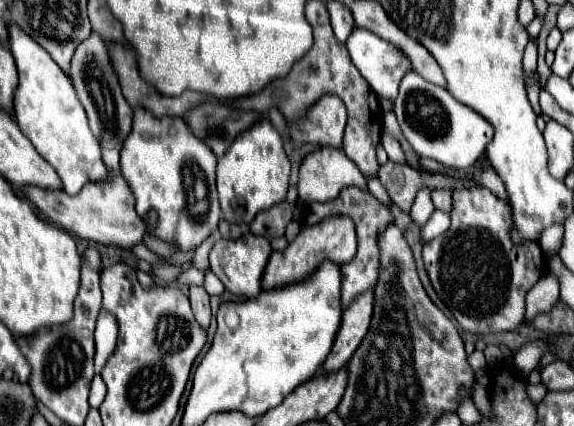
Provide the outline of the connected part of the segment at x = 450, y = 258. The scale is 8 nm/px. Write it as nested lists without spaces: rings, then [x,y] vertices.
[[[487,187],[453,191],[451,227],[423,247],[433,289],[465,331],[499,333],[523,323],[525,295],[541,279],[545,257],[535,241],[513,243],[511,207]]]

